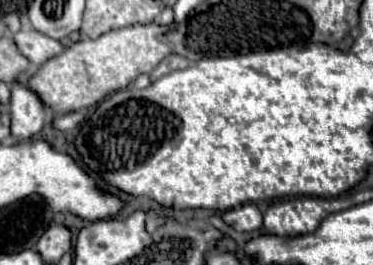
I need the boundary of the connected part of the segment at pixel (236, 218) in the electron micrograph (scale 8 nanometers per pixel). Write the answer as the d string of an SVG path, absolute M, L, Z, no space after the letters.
M247 203L247 205L241 205L237 209L229 209L221 215L221 219L227 223L227 225L233 225L235 231L255 231L259 227L263 227L263 215L261 211L253 205L253 203Z

